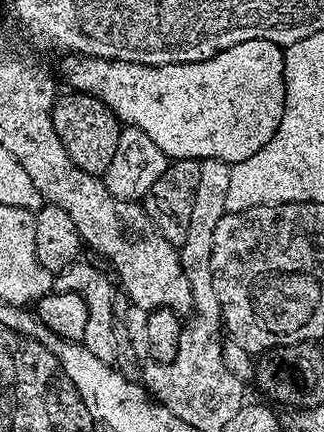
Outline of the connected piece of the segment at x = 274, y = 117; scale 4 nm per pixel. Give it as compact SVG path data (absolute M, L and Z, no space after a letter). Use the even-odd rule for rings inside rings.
M267 40L240 42L228 50L216 53L212 58L201 60L200 62L192 62L191 64L152 66L151 64L133 64L132 62L120 62L119 60L100 60L96 56L79 56L77 54L67 55L65 59L66 65L63 66L62 72L66 75L67 82L70 83L67 85L73 91L87 92L96 98L100 98L100 102L104 102L108 106L108 110L112 110L112 114L116 114L123 125L144 130L144 134L148 134L148 138L152 138L152 142L156 142L156 146L160 146L160 150L164 150L164 154L171 161L196 160L201 162L204 160L222 160L229 165L238 164L244 158L252 158L252 154L256 154L256 150L263 148L272 138L272 134L276 134L276 130L280 126L280 118L284 118L284 106L286 105L286 58L283 49L279 45Z

